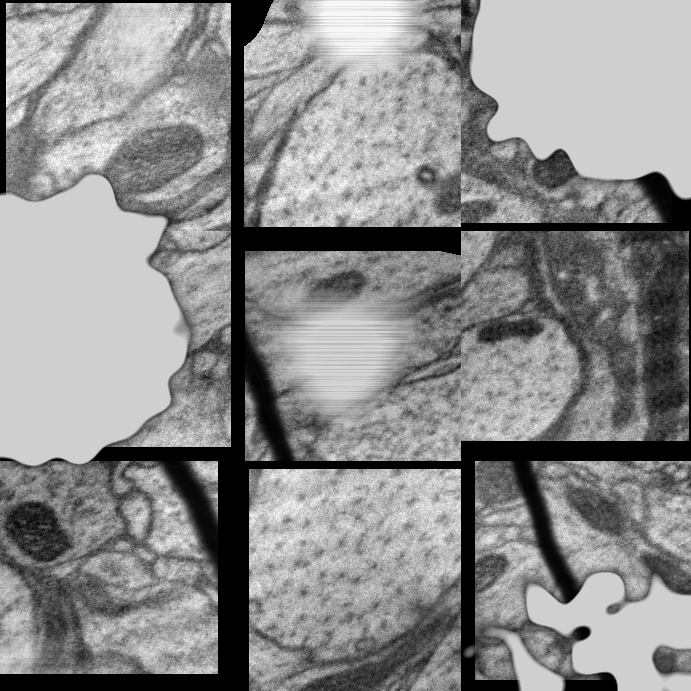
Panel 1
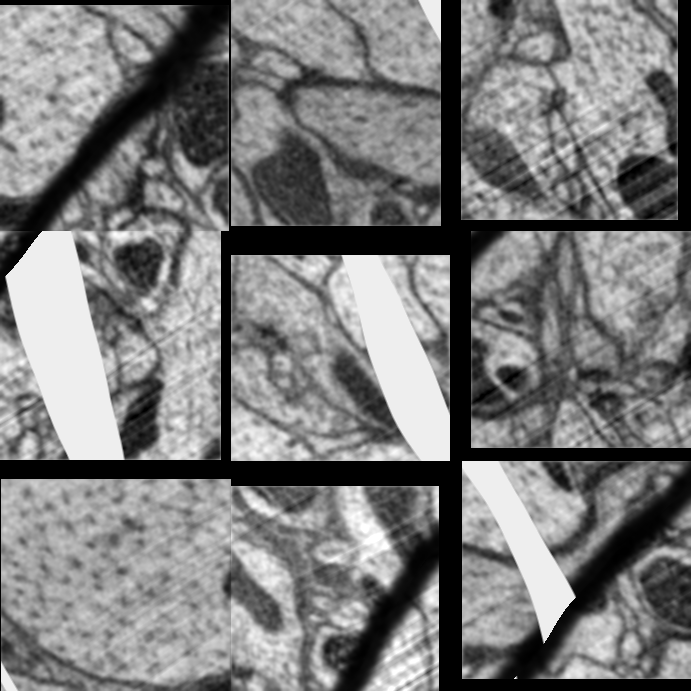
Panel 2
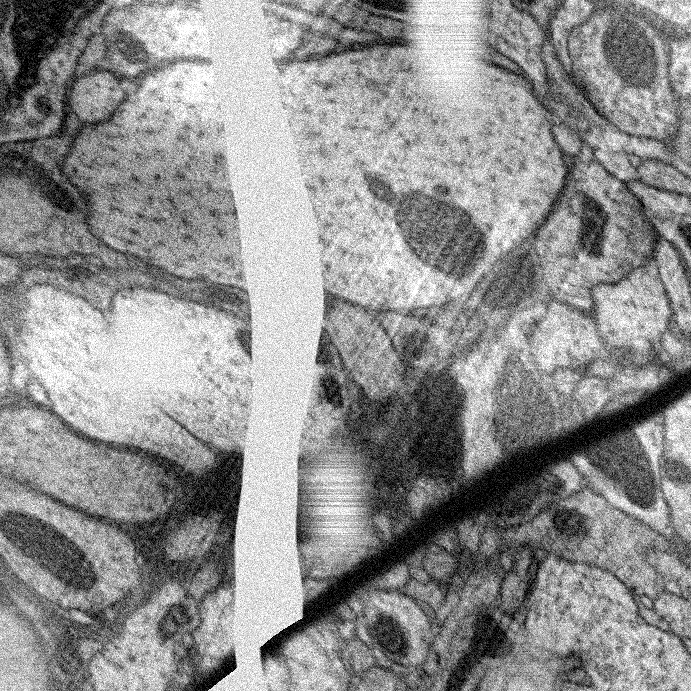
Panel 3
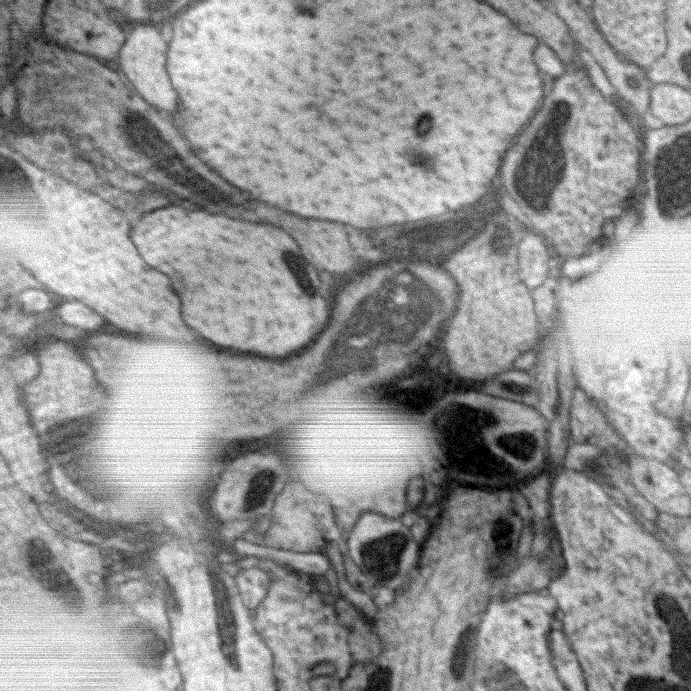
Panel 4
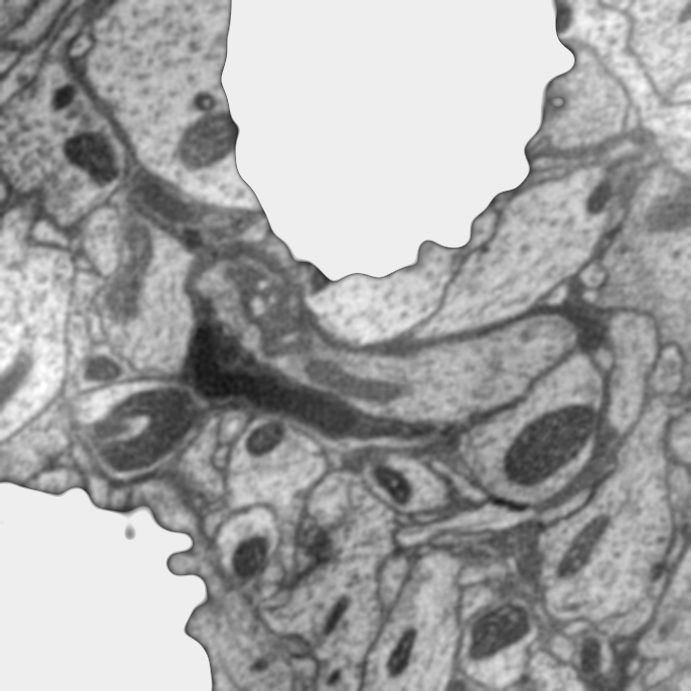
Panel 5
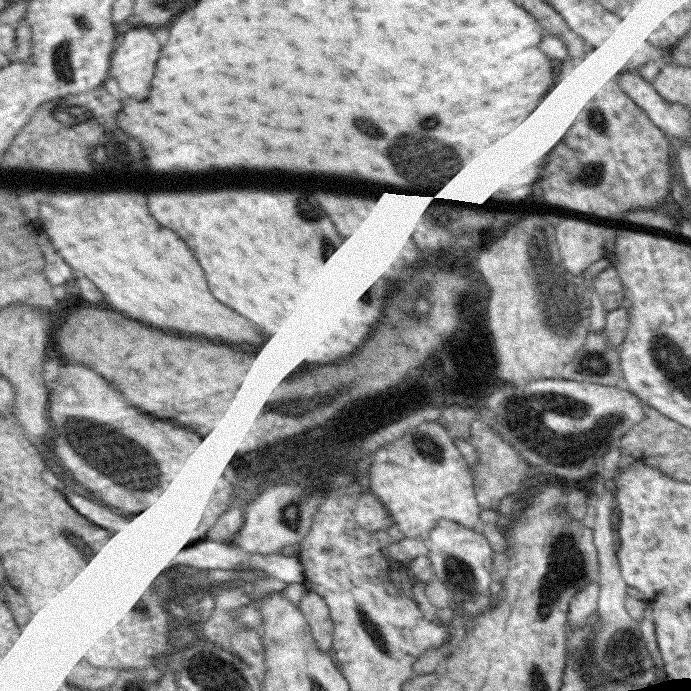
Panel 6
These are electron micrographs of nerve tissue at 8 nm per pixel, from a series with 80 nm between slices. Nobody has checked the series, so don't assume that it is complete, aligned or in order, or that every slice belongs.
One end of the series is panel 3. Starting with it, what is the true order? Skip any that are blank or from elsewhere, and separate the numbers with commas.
3, 6, 5, 1, 4, 2

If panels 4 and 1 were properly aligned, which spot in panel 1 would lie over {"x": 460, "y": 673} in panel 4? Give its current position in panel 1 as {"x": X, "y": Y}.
{"x": 685, "y": 587}

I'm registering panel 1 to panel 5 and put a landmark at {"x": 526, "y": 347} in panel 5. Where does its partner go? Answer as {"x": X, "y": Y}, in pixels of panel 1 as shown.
{"x": 76, "y": 101}

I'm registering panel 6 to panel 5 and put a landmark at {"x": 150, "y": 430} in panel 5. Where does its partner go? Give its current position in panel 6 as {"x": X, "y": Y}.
{"x": 538, "y": 426}

